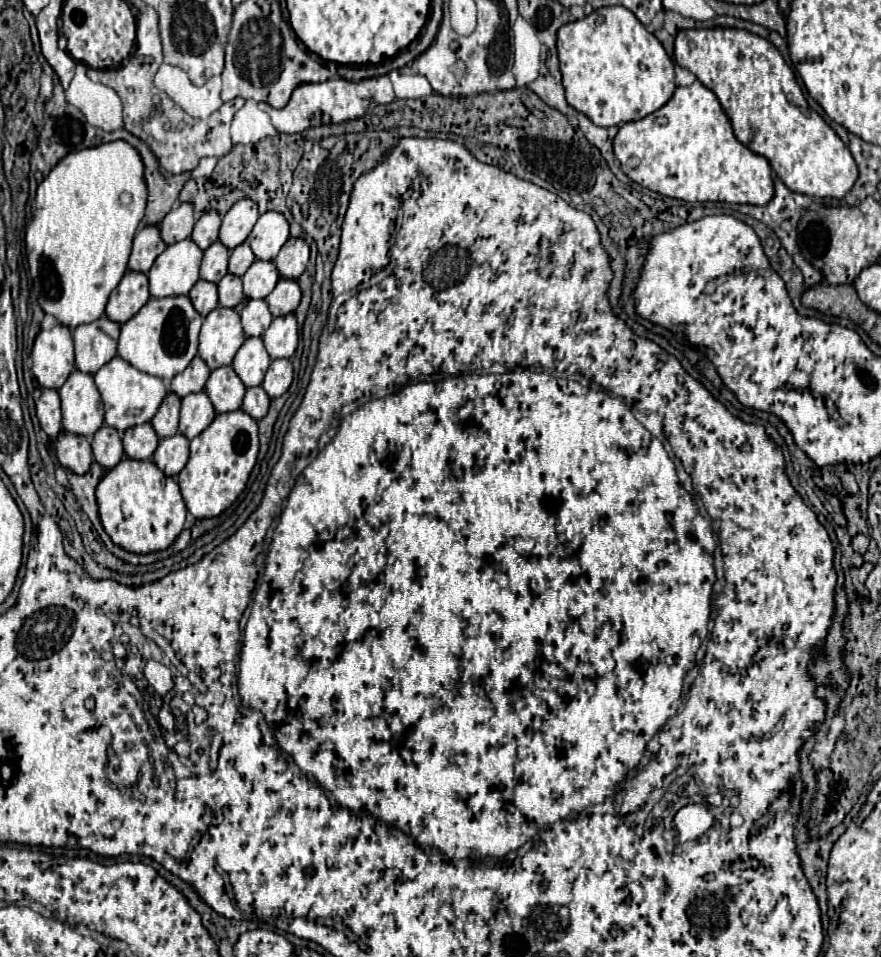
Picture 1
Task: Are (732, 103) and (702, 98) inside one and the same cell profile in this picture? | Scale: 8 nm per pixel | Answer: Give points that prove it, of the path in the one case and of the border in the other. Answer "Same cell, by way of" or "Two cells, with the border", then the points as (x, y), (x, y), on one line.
Two cells, with the border (697, 79), (718, 97), (724, 112), (730, 119), (736, 138), (752, 152), (764, 156), (768, 160), (769, 167), (773, 172)

